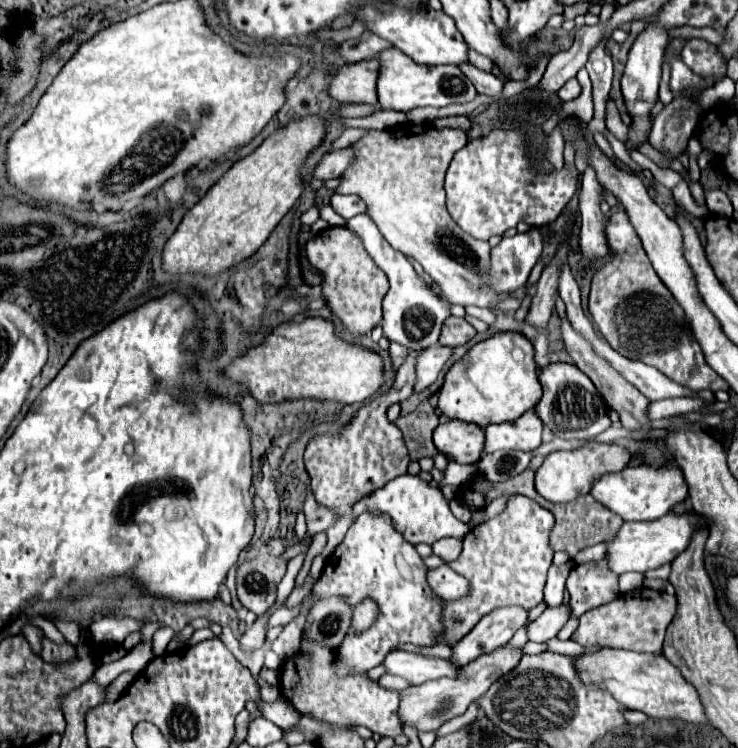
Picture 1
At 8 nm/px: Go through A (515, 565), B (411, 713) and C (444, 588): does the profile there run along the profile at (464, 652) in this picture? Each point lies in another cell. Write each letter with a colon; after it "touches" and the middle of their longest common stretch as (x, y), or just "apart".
A: touches (486, 615)
B: touches (482, 655)
C: apart

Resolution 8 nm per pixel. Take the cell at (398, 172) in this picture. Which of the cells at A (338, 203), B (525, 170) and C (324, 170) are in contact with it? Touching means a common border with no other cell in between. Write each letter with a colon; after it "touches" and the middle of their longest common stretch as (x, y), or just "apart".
A: touches (356, 195)
B: touches (445, 199)
C: touches (349, 163)

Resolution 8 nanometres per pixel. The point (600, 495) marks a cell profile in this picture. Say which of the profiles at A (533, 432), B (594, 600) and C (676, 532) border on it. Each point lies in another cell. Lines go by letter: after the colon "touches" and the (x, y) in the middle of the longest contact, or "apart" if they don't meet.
A: apart
B: apart
C: touches (646, 520)

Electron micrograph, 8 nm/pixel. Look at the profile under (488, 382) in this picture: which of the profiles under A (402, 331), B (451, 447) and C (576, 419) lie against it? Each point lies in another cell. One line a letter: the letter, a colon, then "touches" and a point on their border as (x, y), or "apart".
A: apart
B: touches (467, 421)
C: touches (541, 389)

